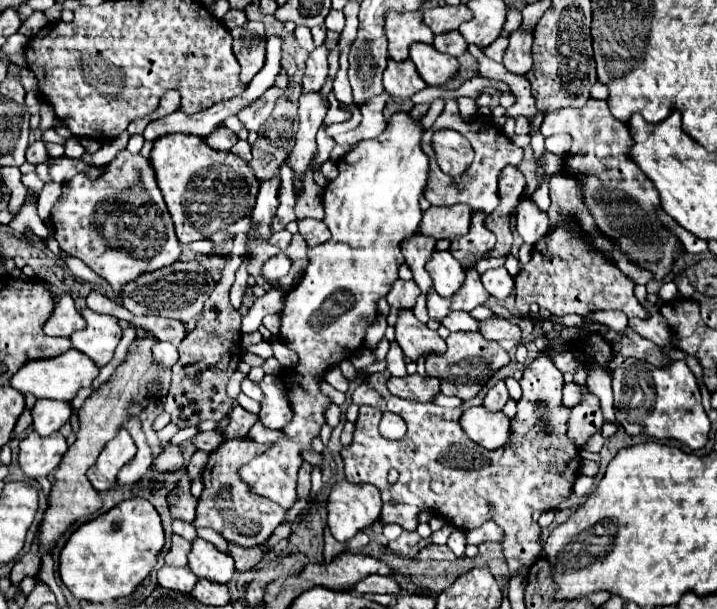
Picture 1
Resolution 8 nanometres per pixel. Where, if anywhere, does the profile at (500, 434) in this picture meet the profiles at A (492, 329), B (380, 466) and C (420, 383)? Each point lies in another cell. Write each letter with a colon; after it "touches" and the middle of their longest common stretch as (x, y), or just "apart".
A: apart
B: touches (482, 445)
C: apart

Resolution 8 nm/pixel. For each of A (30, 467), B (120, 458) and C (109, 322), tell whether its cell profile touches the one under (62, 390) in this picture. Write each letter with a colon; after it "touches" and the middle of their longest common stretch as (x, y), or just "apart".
A: apart
B: apart
C: touches (87, 355)

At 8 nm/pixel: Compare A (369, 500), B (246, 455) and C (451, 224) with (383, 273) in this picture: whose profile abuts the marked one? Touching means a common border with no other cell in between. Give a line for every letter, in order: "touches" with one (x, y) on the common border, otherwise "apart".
A: apart
B: touches (250, 489)
C: touches (420, 221)

